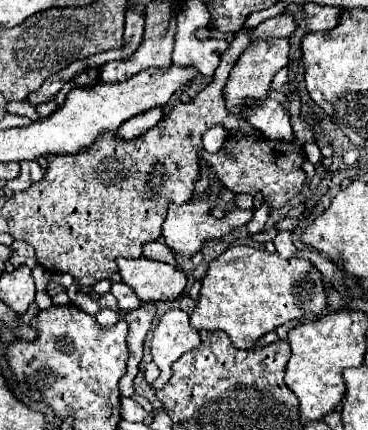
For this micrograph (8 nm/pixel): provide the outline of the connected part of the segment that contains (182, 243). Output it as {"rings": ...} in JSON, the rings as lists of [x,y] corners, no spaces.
{"rings":[[[209,182],[207,190],[201,196],[189,200],[185,204],[169,204],[167,206],[167,218],[163,222],[163,242],[171,248],[171,252],[175,252],[175,256],[193,256],[193,254],[197,254],[205,248],[207,240],[221,238],[229,230],[233,230],[237,226],[243,226],[243,224],[247,224],[247,220],[251,220],[253,210],[249,210],[249,212],[233,210],[223,220],[217,220],[211,214],[211,204],[209,204],[213,188],[215,188],[215,182]]]}

